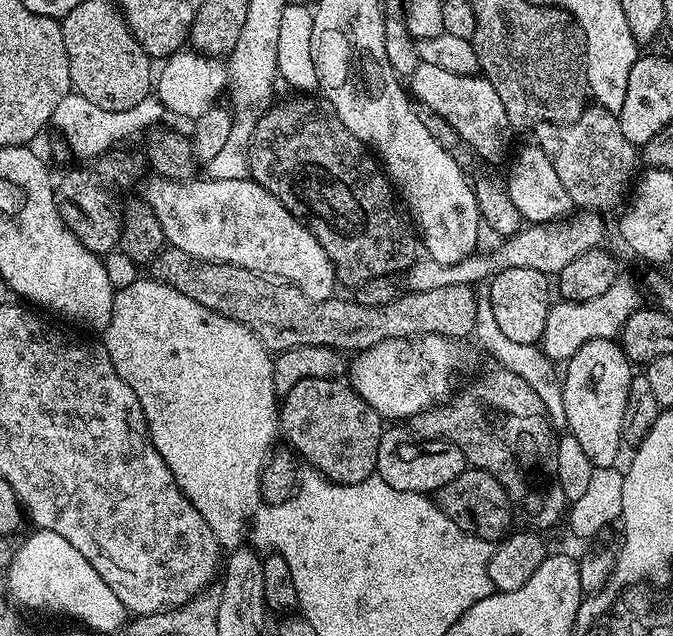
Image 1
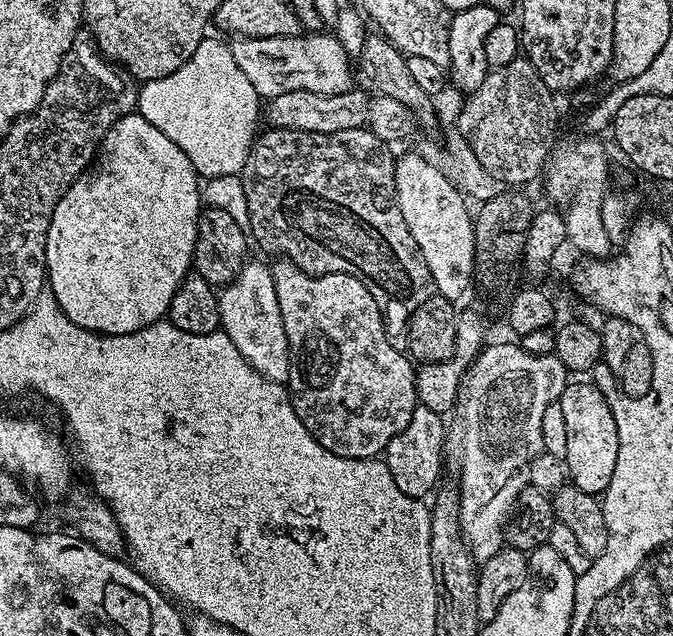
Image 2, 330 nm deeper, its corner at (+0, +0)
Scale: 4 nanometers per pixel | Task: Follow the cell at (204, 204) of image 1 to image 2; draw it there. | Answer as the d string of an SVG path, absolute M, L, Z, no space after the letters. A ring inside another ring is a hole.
M249 259L238 275L219 289L218 299L220 302L220 328L228 335L230 342L234 342L234 346L238 346L238 354L242 354L242 358L246 358L249 366L258 374L262 374L265 380L271 380L273 384L284 384L288 379L290 358L282 322L282 310L278 302L271 267L267 263L259 264L258 261Z

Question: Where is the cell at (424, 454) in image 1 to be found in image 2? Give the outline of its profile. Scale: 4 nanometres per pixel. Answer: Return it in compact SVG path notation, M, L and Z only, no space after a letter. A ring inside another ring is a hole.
M417 406L410 422L406 422L406 430L399 432L388 443L388 449L382 453L382 459L387 464L394 482L398 482L398 490L402 490L402 494L424 498L427 497L428 491L431 493L441 483L440 467L445 467L446 464L444 421L446 420L443 415Z

